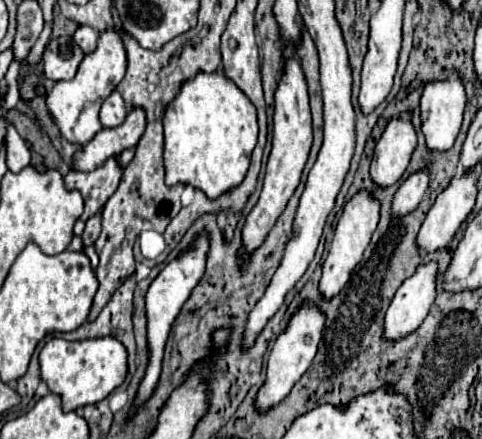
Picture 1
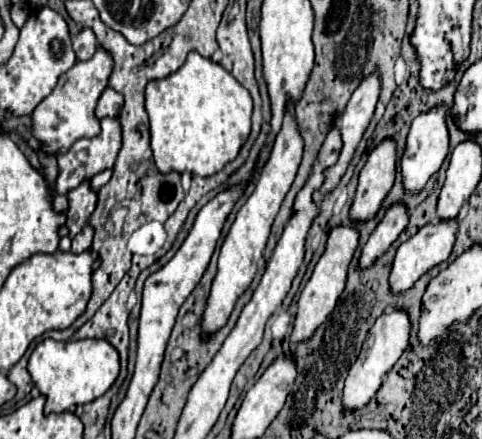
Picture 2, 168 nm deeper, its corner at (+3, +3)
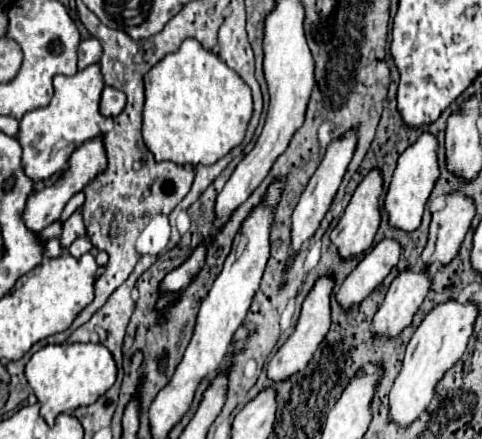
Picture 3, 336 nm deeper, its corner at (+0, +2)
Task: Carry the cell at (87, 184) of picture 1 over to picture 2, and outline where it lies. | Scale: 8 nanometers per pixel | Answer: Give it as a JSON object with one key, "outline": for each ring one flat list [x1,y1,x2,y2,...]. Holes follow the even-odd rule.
{"outline":[[86,180,78,188,68,192,68,212,66,212,66,226,70,230,70,238,74,238,88,222,90,214,96,208,96,192,90,190,90,182]]}

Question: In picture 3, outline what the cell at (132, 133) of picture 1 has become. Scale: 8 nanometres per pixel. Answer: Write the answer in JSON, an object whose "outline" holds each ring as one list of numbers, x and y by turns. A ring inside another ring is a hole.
{"outline":[[103,135,95,137,95,139,89,139,85,141,79,149,75,149,69,157,69,163,67,163,67,169,61,173,61,177,49,185,49,187,43,187,43,189,35,189,31,193,31,197,27,199,27,205,25,205,25,211,23,211,23,221,25,225,39,233,41,229,45,229,47,225,51,225,53,221,59,219,63,207,67,205,67,201,79,193,87,183,91,183,99,173,103,173,103,169,107,169,107,153,105,153,105,143,103,143]]}

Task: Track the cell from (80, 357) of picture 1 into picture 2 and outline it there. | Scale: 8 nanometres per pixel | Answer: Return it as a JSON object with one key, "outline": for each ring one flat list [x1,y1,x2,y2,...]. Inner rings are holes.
{"outline":[[44,340,40,342,28,360,28,372,34,380,34,386,46,396,44,412,66,412,74,410,78,404,88,404,100,398,118,378,120,360,116,348,106,340]]}

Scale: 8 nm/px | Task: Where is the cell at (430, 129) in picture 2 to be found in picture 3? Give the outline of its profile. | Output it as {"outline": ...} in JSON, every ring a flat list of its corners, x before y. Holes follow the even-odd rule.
{"outline":[[425,131,413,145,409,145,401,153,401,157,397,161,397,169,393,173,393,181,391,181,387,197,385,197,385,209,389,213,389,223,393,227,405,229,405,231,415,231,421,225,425,203,429,199,429,193,431,193,435,181,439,179,437,149,439,149,437,137,431,135,429,131]]}

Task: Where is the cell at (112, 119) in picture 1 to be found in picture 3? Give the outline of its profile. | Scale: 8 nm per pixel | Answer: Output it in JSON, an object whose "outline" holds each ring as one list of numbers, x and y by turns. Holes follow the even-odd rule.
{"outline":[[105,87,101,93,101,115,103,117,117,117,123,111,125,93,113,87]]}

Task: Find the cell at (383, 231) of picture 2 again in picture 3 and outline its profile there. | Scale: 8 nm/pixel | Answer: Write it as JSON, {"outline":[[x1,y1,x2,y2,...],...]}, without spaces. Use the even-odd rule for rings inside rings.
{"outline":[[383,239,379,241,351,271,351,275,343,281,337,301,343,309,349,309,353,305,359,305,363,297,371,295,377,285,387,277,387,273,397,265,399,261,399,243,395,239]]}

